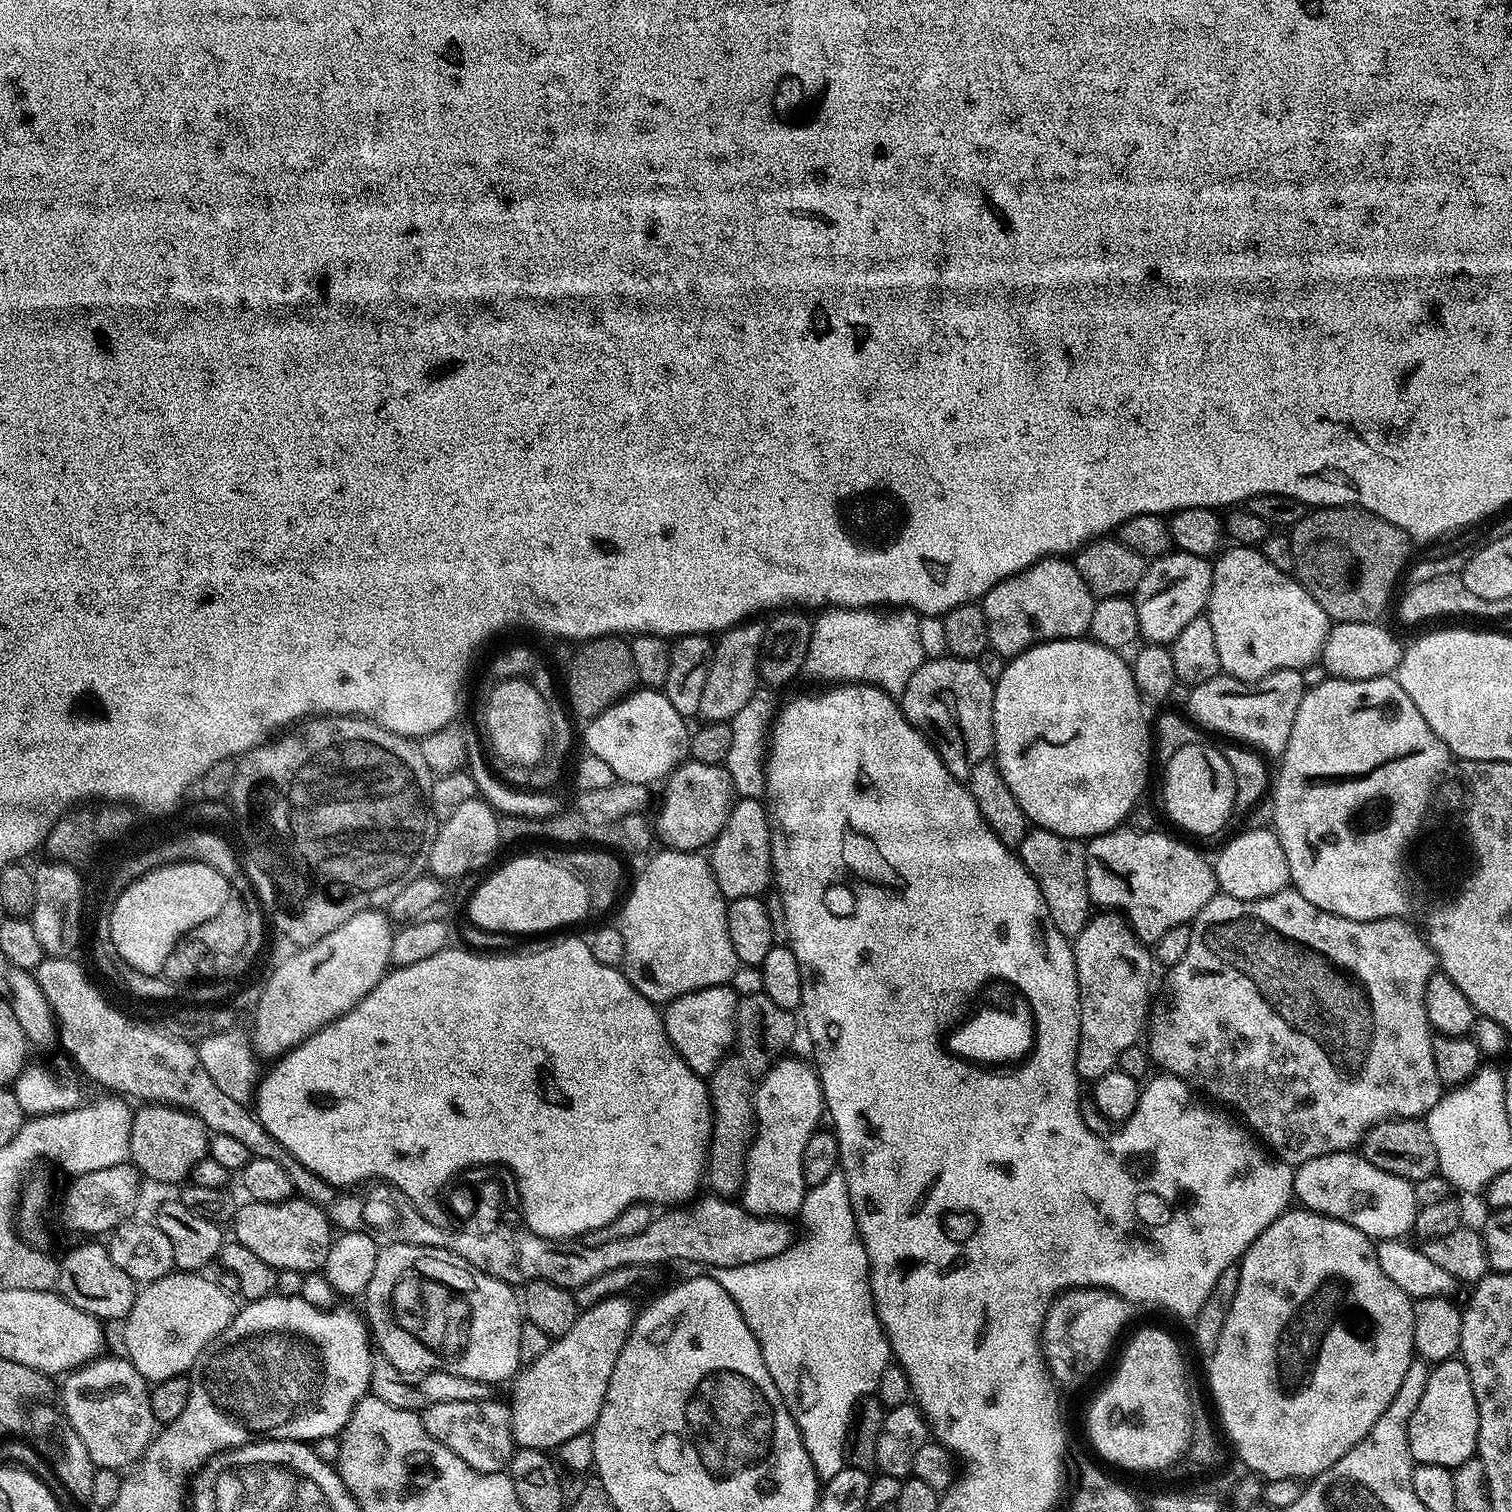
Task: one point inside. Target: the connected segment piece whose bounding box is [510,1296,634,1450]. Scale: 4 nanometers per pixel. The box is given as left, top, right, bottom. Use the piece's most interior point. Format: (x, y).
(561, 1393)

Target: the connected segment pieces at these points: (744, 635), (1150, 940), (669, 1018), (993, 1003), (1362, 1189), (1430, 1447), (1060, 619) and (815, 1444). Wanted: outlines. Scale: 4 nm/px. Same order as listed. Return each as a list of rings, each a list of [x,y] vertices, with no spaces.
[[[745,622],[726,628],[715,637],[712,645],[712,661],[710,670],[706,674],[706,687],[702,690],[702,706],[699,719],[704,722],[731,722],[750,702],[750,698],[757,695],[758,663],[764,642],[764,624]]]
[[[1121,826],[1114,829],[1112,832],[1107,832],[1101,836],[1093,836],[1087,841],[1086,851],[1086,878],[1088,879],[1088,899],[1093,905],[1101,904],[1099,907],[1104,910],[1119,910],[1126,917],[1129,924],[1132,925],[1133,932],[1139,940],[1145,944],[1155,945],[1158,938],[1162,938],[1162,934],[1166,934],[1166,930],[1170,930],[1173,926],[1182,926],[1183,924],[1191,925],[1192,920],[1202,910],[1202,906],[1206,906],[1206,902],[1210,902],[1212,896],[1217,895],[1218,885],[1216,882],[1216,870],[1213,865],[1198,852],[1195,852],[1188,844],[1183,844],[1180,840],[1175,840],[1172,836],[1163,836],[1160,830],[1150,832],[1139,832],[1136,829],[1127,826]]]
[[[715,984],[690,994],[682,994],[677,1000],[669,1000],[663,1009],[664,1029],[681,1058],[705,1078],[712,1075],[721,1060],[729,1055],[736,1038],[736,1001],[738,997],[728,984]]]
[[[984,976],[971,994],[960,1000],[960,1008],[956,1008],[956,1016],[952,1016],[946,1029],[946,1047],[950,1058],[956,1064],[964,1064],[964,1068],[976,1068],[976,1072],[988,1072],[991,1076],[1016,1076],[1040,1052],[1040,1016],[1036,1016],[1036,1004],[1030,1003],[1028,992],[1016,980],[1008,980],[1008,976]]]
[[[1352,1150],[1322,1154],[1295,1165],[1292,1177],[1292,1190],[1299,1207],[1346,1222],[1371,1236],[1373,1241],[1399,1240],[1416,1227],[1418,1205],[1413,1181],[1378,1170],[1363,1154]]]
[[[1459,1358],[1443,1360],[1428,1373],[1426,1390],[1418,1402],[1418,1410],[1408,1423],[1408,1445],[1416,1464],[1446,1466],[1455,1470],[1459,1464],[1477,1455],[1478,1402],[1474,1402],[1474,1386],[1470,1386],[1470,1370]]]
[[[1045,558],[1032,564],[1025,572],[1015,572],[1000,580],[982,597],[982,607],[986,614],[988,643],[991,651],[1006,658],[1021,656],[1028,648],[1036,644],[1048,644],[1052,640],[1079,640],[1088,636],[1090,618],[1094,614],[1097,597],[1082,582],[1075,563],[1068,558]]]
[[[820,1187],[808,1188],[804,1193],[804,1201],[798,1213],[798,1221],[808,1231],[808,1236],[802,1240],[797,1239],[784,1252],[774,1258],[766,1258],[762,1262],[750,1262],[746,1266],[707,1266],[702,1264],[683,1265],[685,1277],[707,1276],[738,1306],[746,1326],[750,1326],[750,1334],[758,1342],[762,1350],[762,1358],[766,1362],[766,1370],[770,1370],[770,1378],[774,1378],[774,1386],[778,1394],[786,1402],[788,1412],[794,1418],[794,1422],[800,1431],[802,1442],[806,1446],[806,1454],[810,1454],[810,1462],[817,1477],[821,1481],[834,1478],[838,1470],[846,1466],[844,1459],[844,1443],[848,1437],[848,1425],[852,1423],[852,1413],[856,1403],[863,1396],[873,1395],[878,1386],[878,1378],[882,1378],[882,1370],[893,1359],[892,1348],[884,1336],[884,1328],[876,1318],[876,1307],[872,1302],[872,1291],[868,1278],[862,1278],[860,1274],[852,1274],[844,1278],[844,1282],[838,1284],[820,1284],[816,1288],[808,1288],[808,1284],[798,1284],[802,1280],[802,1266],[804,1262],[810,1268],[810,1260],[820,1260]]]

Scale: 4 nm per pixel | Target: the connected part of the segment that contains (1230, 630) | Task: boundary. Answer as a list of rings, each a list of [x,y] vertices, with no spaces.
[[[1232,546],[1226,552],[1212,564],[1212,589],[1206,609],[1210,626],[1214,626],[1214,646],[1218,646],[1221,669],[1239,680],[1260,680],[1266,674],[1283,668],[1302,670],[1307,664],[1317,663],[1330,627],[1322,606],[1314,602],[1299,580],[1278,570],[1278,566],[1270,566],[1263,551],[1252,546]]]

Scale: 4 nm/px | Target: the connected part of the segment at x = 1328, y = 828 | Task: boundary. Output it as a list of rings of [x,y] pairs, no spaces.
[[[1379,676],[1369,680],[1337,680],[1329,678],[1318,686],[1307,689],[1298,706],[1298,714],[1294,718],[1294,726],[1290,730],[1288,745],[1279,761],[1280,773],[1275,773],[1274,787],[1270,792],[1272,800],[1272,816],[1276,819],[1274,831],[1282,842],[1282,850],[1288,863],[1288,878],[1291,887],[1306,898],[1306,902],[1314,902],[1322,910],[1330,914],[1338,914],[1351,920],[1386,920],[1388,912],[1397,912],[1400,908],[1400,892],[1396,892],[1396,856],[1400,856],[1400,844],[1408,837],[1408,832],[1416,828],[1416,820],[1420,820],[1420,812],[1424,812],[1424,800],[1428,796],[1428,783],[1432,776],[1444,768],[1444,751],[1447,746],[1430,730],[1426,718],[1418,714],[1418,706],[1410,702],[1410,694],[1402,690],[1402,686],[1392,676]]]

